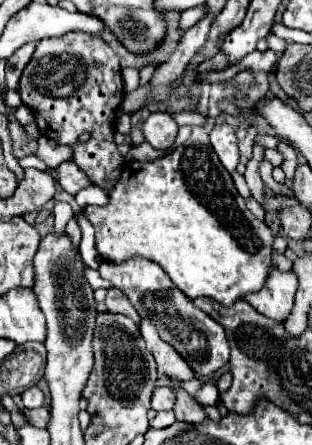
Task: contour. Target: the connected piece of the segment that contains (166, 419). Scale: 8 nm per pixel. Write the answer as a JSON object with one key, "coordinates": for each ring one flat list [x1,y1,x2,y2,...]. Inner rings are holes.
{"coordinates":[[162,411,162,413,158,413,152,421,150,421,150,427,152,429,164,429,164,427,168,427,168,425,172,425,176,419,174,419,174,413,172,411]]}

